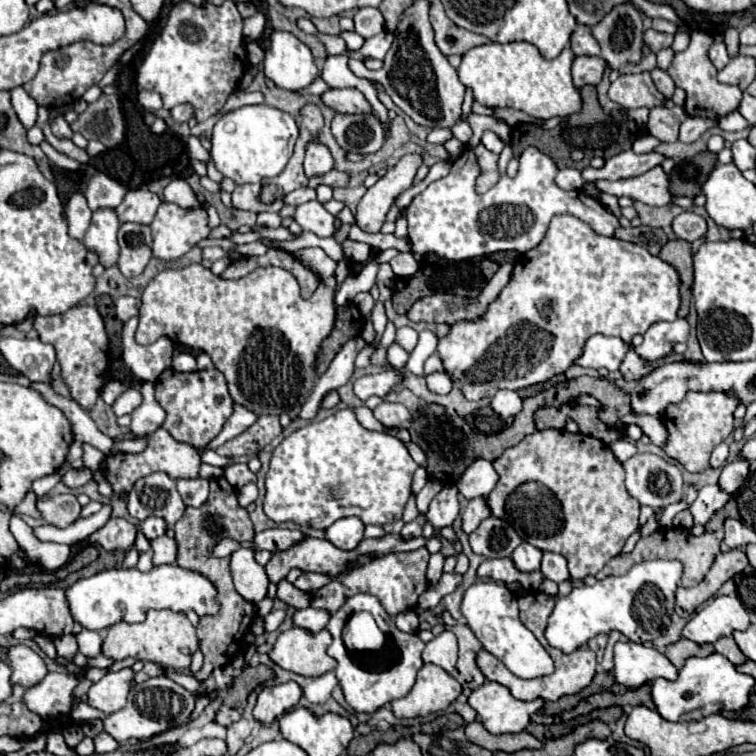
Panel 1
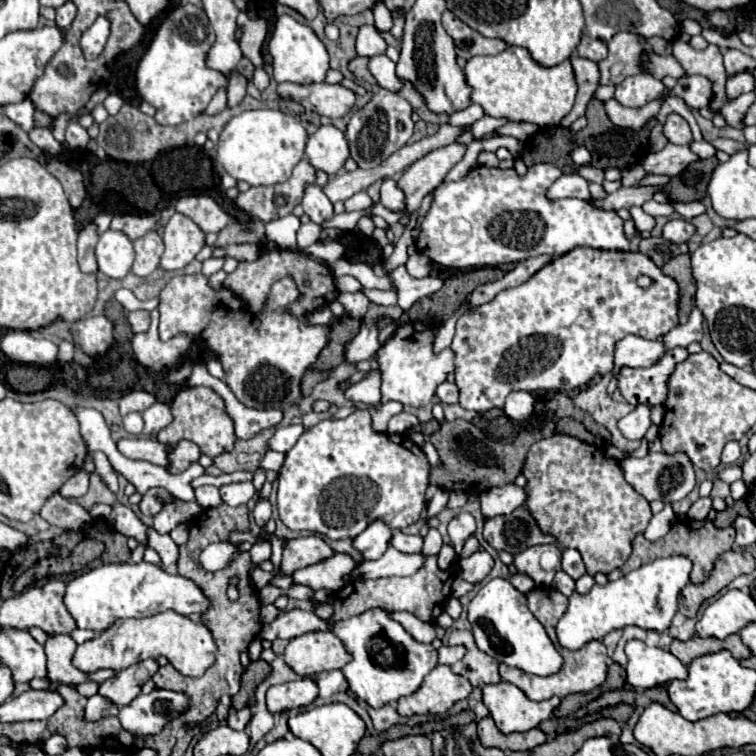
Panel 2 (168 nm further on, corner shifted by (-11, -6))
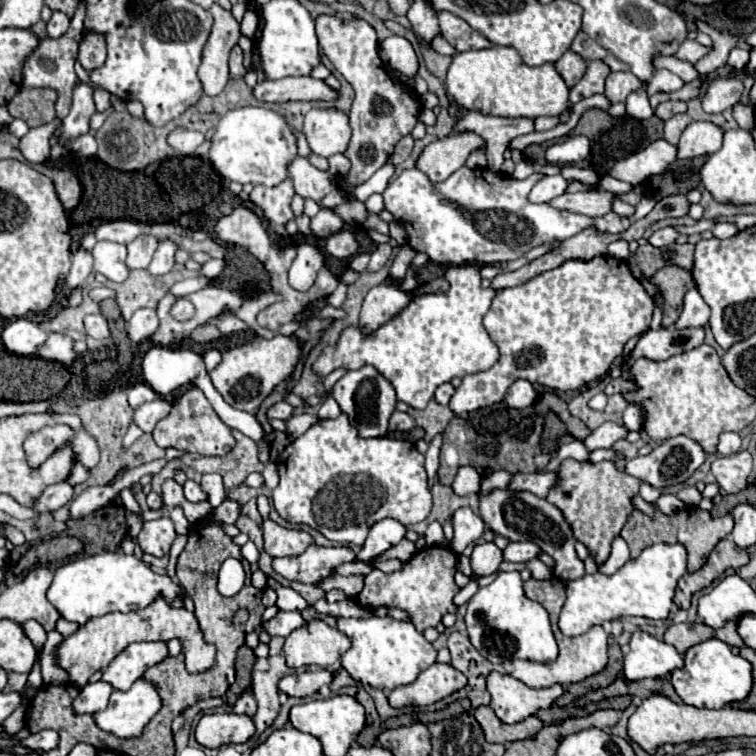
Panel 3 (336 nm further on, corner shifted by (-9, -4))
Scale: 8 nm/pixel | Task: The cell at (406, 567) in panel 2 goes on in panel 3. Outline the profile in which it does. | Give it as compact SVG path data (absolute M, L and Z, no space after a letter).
M354 560L354 562L342 564L340 568L336 568L334 574L340 574L340 576L366 576L366 574L370 574L372 570L374 570L374 568L372 568L368 562Z

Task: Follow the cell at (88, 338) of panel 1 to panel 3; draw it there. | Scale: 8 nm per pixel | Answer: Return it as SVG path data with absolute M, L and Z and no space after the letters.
M92 314L92 316L86 316L84 318L84 326L86 326L86 334L96 338L96 340L102 340L102 338L108 338L110 332L108 332L108 322L102 314Z

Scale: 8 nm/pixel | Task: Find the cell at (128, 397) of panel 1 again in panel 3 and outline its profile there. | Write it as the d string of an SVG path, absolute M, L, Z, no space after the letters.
M136 384L136 386L132 386L130 392L128 392L128 404L130 404L132 408L138 408L138 406L142 406L144 402L150 402L150 400L156 400L156 398L158 398L158 394L156 394L148 384Z

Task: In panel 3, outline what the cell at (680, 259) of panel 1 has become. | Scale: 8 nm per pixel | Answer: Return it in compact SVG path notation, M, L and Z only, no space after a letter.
M670 264L670 266L660 268L652 276L652 282L662 290L662 296L664 296L662 326L670 328L670 326L674 326L674 322L678 320L678 316L682 312L684 294L690 288L694 288L694 278L692 278L692 274L688 270Z

